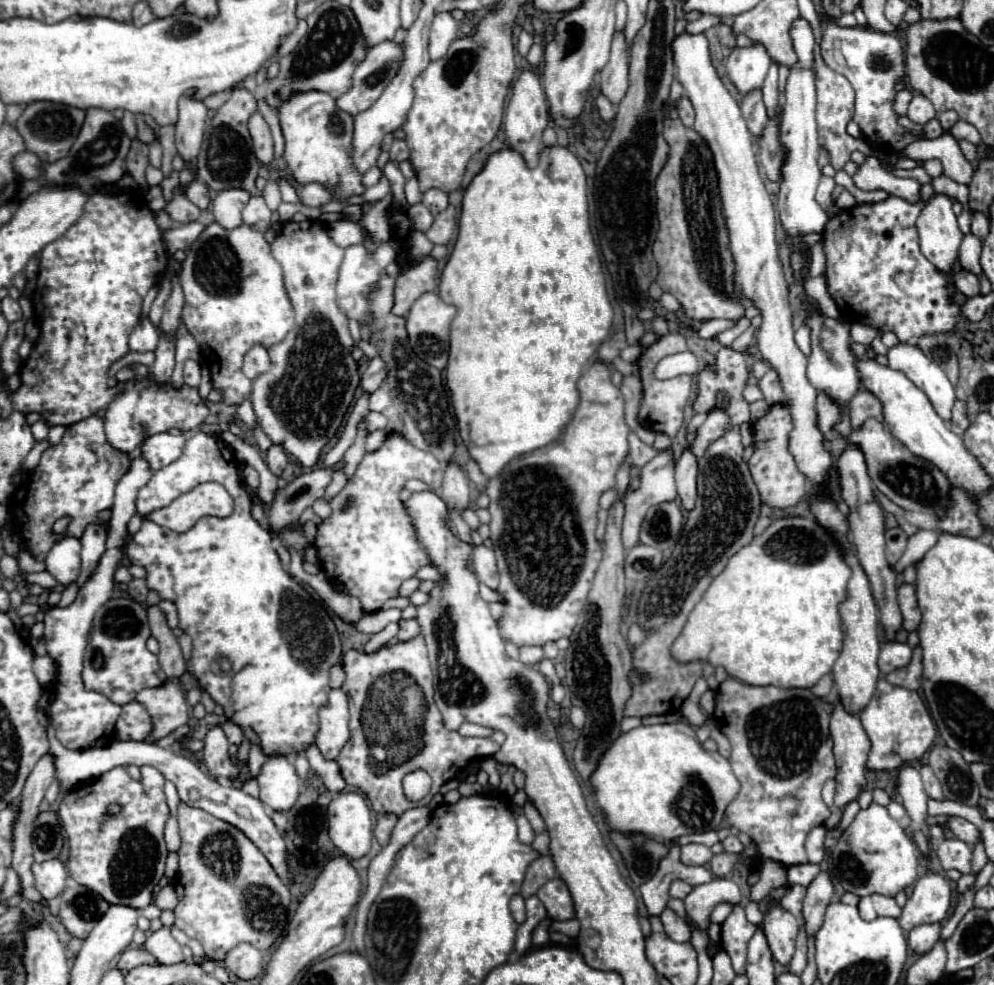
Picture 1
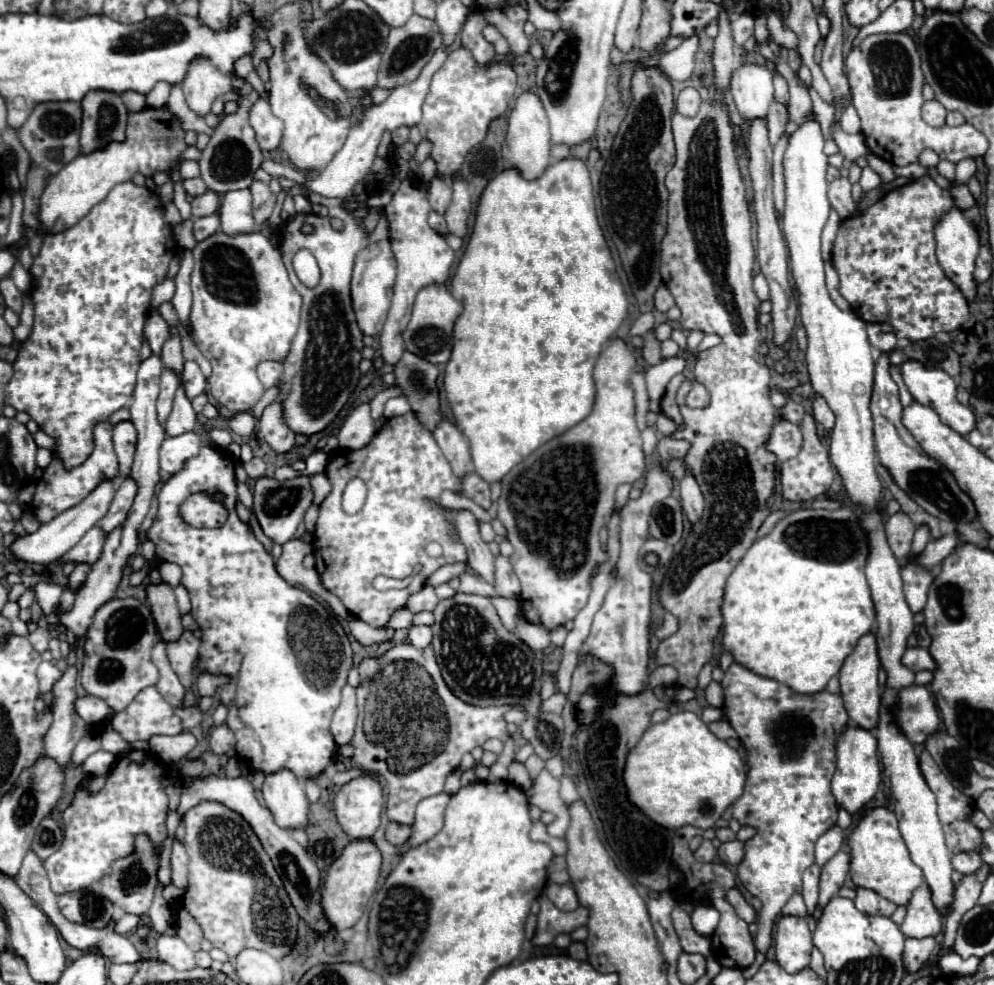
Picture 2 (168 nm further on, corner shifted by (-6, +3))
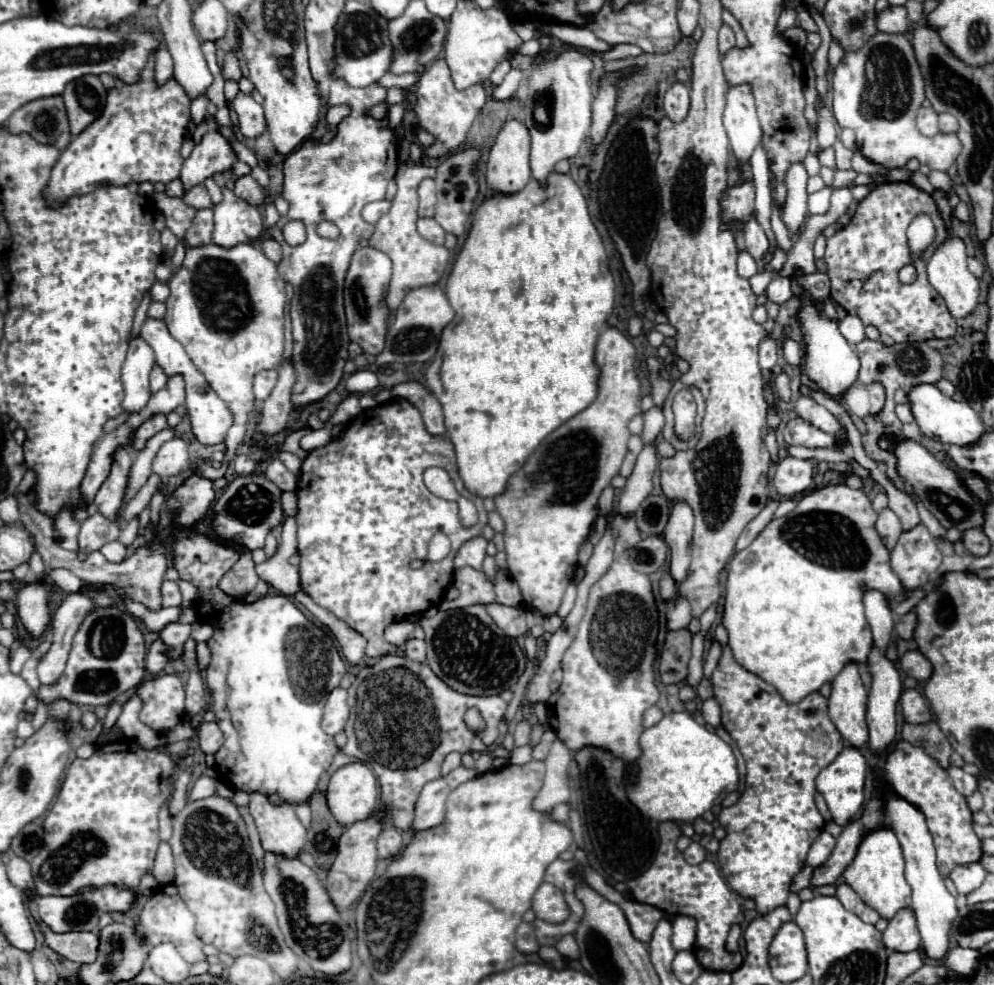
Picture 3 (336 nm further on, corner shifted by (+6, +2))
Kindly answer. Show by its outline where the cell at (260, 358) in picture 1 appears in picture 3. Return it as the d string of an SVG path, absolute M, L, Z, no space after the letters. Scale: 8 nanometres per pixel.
M268 369L268 371L256 373L256 377L254 377L254 395L256 395L258 401L264 401L270 395L272 387L276 385L276 379L278 379L278 371L276 369Z

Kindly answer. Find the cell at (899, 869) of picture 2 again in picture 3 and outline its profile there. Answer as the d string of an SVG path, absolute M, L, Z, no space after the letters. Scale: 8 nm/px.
M890 827L870 831L858 845L856 857L844 871L844 881L862 897L866 905L876 909L884 919L892 919L910 903L910 885L904 877L904 857L900 843Z

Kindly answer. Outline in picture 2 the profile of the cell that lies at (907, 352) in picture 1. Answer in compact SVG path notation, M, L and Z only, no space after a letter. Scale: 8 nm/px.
M908 360L902 366L902 378L906 388L910 390L910 394L914 396L914 400L922 406L932 408L940 420L950 426L954 432L958 432L960 436L970 434L976 428L976 414L970 406L964 406L956 400L956 382L952 380L952 376L948 376L944 370L924 370L924 366L920 366L920 362L912 362Z

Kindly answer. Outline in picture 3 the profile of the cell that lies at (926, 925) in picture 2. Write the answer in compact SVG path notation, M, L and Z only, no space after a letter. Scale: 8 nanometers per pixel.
M910 907L900 909L884 931L884 945L890 951L914 951L920 949L920 933L916 927L916 915Z

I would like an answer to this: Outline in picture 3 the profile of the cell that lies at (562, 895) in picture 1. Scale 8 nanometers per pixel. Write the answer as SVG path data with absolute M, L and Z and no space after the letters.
M542 883L532 899L532 909L536 911L536 917L548 921L548 923L562 923L570 911L562 897L562 891L556 889L550 883Z

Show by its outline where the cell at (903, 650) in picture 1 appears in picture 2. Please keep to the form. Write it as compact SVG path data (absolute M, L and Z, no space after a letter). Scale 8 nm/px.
M908 648L904 658L902 658L904 666L908 666L912 672L920 672L920 670L936 670L936 662L930 656L928 650L924 648Z

